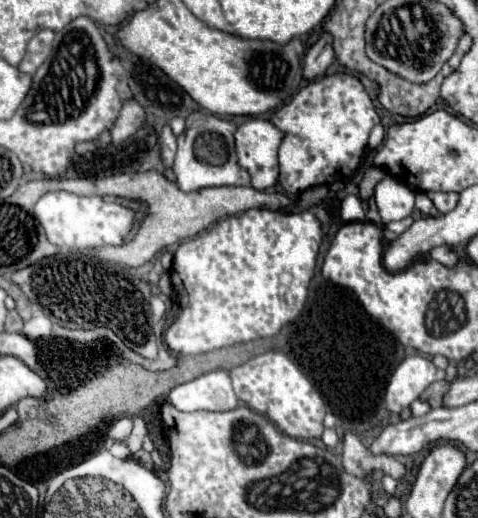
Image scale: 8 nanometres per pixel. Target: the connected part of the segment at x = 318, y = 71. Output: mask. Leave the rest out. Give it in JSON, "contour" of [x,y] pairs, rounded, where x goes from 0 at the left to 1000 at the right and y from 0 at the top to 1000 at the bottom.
{"contour":[[[674,66],[669,77],[640,100],[636,112],[636,151],[640,154],[661,154],[682,143],[682,135],[699,120],[699,97],[695,97],[695,77],[690,66]]]}

